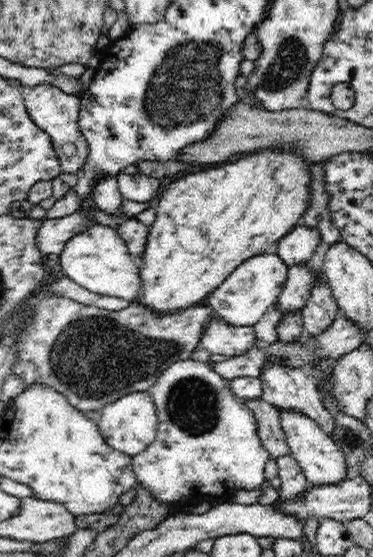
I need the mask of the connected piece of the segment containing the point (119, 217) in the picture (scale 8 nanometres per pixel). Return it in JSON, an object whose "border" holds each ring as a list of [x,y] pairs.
{"border":[[[93,205],[88,210],[78,210],[62,218],[43,220],[37,234],[37,247],[46,258],[51,255],[59,256],[64,250],[69,238],[80,234],[88,225],[102,223],[114,229],[126,218],[122,210],[116,214],[104,214]]]}

